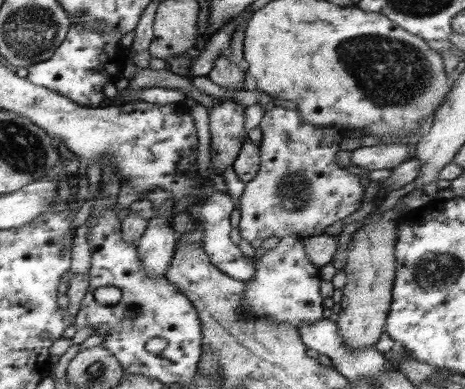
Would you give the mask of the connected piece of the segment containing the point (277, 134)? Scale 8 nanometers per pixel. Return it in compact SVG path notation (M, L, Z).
M277 105L268 107L259 126L262 130L262 142L258 148L260 169L254 179L245 184L240 202L236 205L242 214L239 222L242 239L251 243L252 240L266 240L271 236L282 239L294 235L305 240L310 236L324 234L328 226L349 217L361 208L365 188L360 178L336 164L336 152L340 150L342 142L342 136L336 128L310 124L296 109Z

